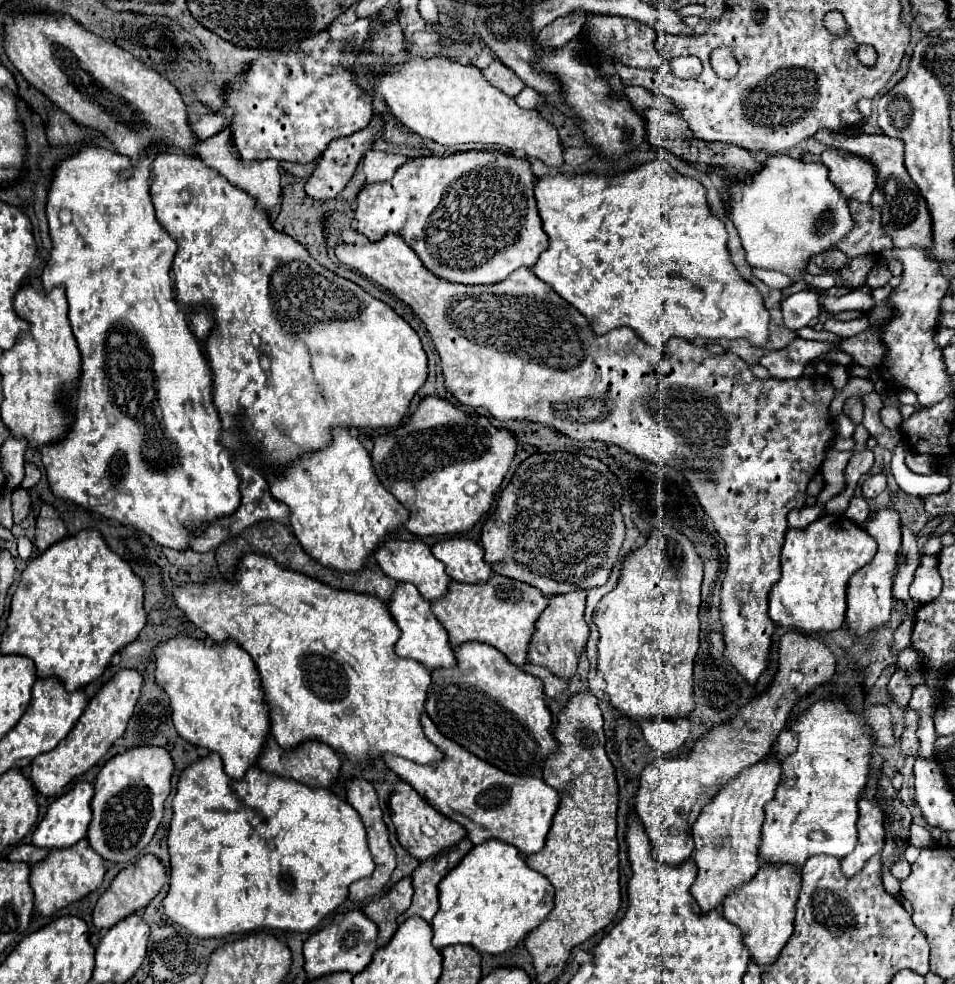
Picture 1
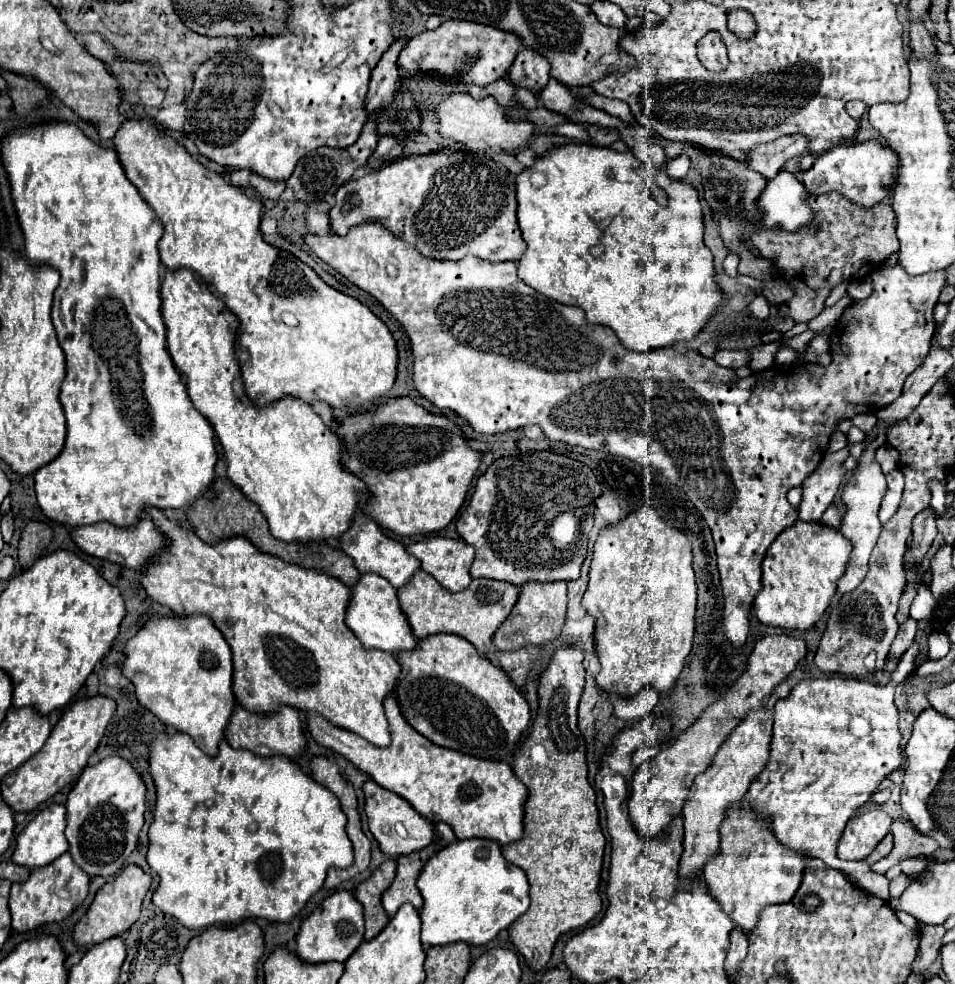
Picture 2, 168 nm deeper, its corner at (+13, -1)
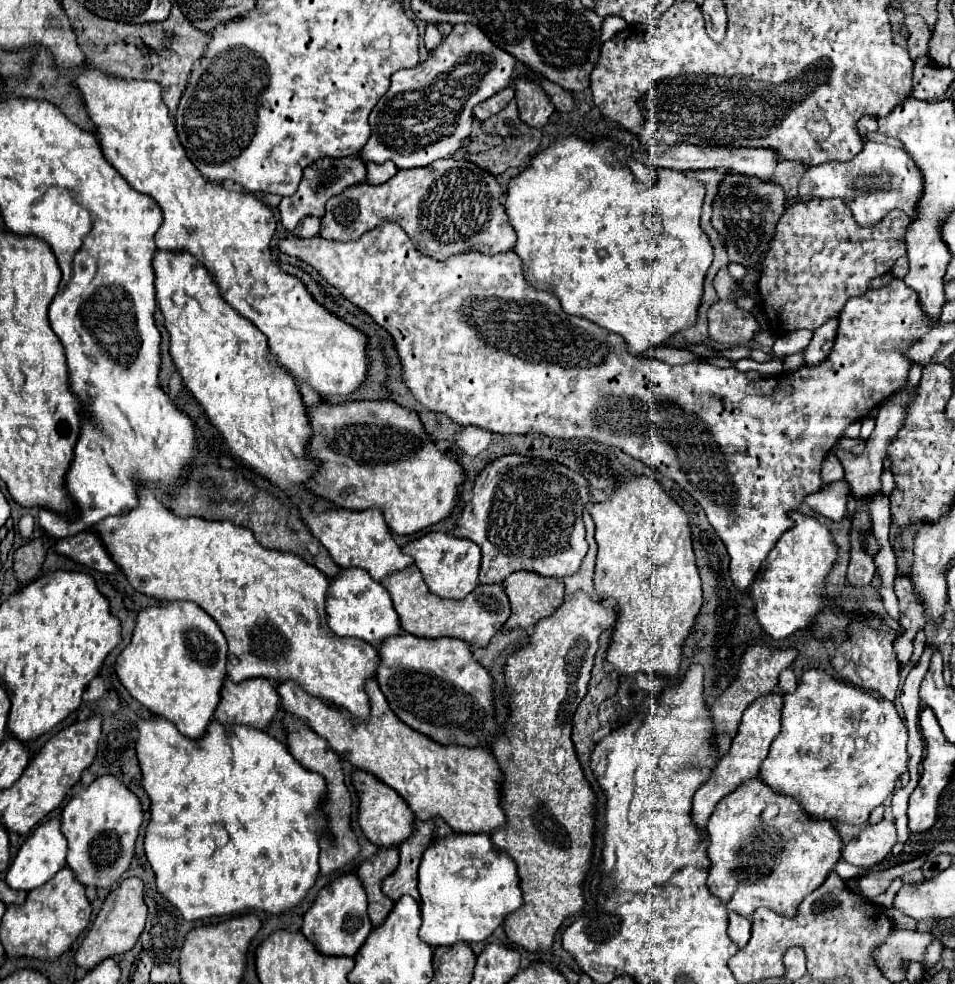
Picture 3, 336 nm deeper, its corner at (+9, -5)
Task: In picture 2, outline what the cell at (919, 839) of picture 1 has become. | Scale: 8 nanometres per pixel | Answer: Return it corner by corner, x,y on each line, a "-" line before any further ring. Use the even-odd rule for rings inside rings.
888,833
880,843
878,843
878,847
876,847
876,851
866,859
870,865
872,863
876,863
876,861
880,861
880,859
884,859
888,853
892,851
892,835

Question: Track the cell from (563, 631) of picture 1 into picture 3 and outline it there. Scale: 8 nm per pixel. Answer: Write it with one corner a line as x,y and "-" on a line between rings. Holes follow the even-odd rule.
518,571
518,573
512,573
502,585
504,585
506,595
510,597
510,605
512,605
512,615
504,623
504,631
512,631
512,629
532,631
540,619
554,615
554,611
564,603
564,583
560,579
550,579
550,577
542,577
538,573

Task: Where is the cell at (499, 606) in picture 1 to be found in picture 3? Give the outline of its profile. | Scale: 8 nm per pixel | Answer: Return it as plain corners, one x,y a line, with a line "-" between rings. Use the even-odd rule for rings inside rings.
410,565
404,571
398,571
382,581
382,585
392,595
394,609
400,617
400,625
406,633
426,639
438,639
438,637
456,637
466,641
468,645
486,647
490,639
502,629
510,615
510,603
508,595
502,585
478,585
466,599
452,601
442,599
426,587
422,573
416,565

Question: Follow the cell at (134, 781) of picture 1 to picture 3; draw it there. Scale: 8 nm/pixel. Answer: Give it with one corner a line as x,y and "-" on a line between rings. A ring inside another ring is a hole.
100,775
68,801
60,821
62,833
68,839
66,863
76,879
82,885
106,889
130,867
144,815
140,799
132,795
116,775

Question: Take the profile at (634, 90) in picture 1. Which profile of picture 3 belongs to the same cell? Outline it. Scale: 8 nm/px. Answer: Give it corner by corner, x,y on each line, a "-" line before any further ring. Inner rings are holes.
510,101
508,107
502,109
498,115
486,119
482,127
486,133
496,133
504,137
504,143
500,143
492,151
470,155
468,159
478,167
492,171
492,175
500,175
508,167
520,167
522,159
534,153
542,139
542,129
528,127
520,119
514,101

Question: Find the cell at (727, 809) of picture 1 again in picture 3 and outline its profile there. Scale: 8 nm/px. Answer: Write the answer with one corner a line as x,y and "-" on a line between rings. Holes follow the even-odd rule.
770,693
766,697
756,699
742,715
740,727
736,737
732,739
732,747
730,751
718,761
718,765
714,767
710,779
696,791
694,795
694,809
692,809
692,821
696,823
696,827
706,833
706,825
708,819
712,817
712,811
716,809
716,805
720,803
720,799
724,799
726,795
730,795
736,787
740,787
744,781
748,779
756,779
762,761
768,755
768,749
772,745
772,741
776,739
776,735
780,733
780,711
782,711
782,697
778,693

